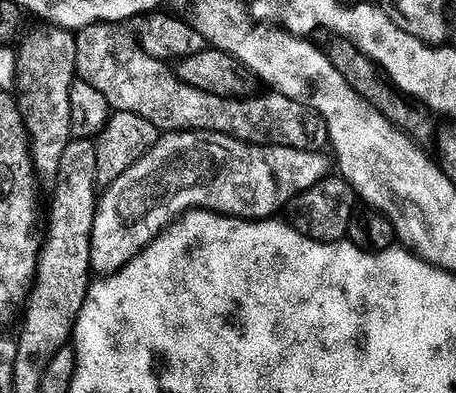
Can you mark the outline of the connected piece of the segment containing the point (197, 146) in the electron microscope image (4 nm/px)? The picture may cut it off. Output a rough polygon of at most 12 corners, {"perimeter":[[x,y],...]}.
{"perimeter":[[169,132],[105,189],[134,208],[206,190],[219,215],[279,215],[334,170],[312,148]]}

